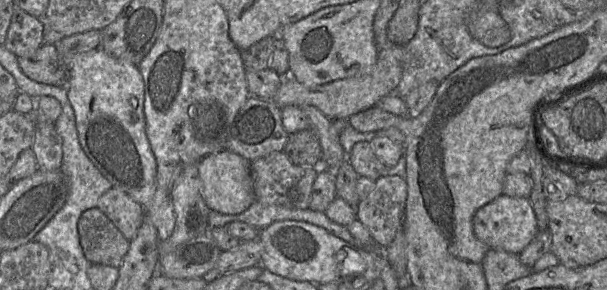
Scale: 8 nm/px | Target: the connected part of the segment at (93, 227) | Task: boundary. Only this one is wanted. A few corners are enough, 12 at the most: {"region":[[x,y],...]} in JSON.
{"region":[[100,209],[81,214],[91,264],[119,269],[130,241]]}

